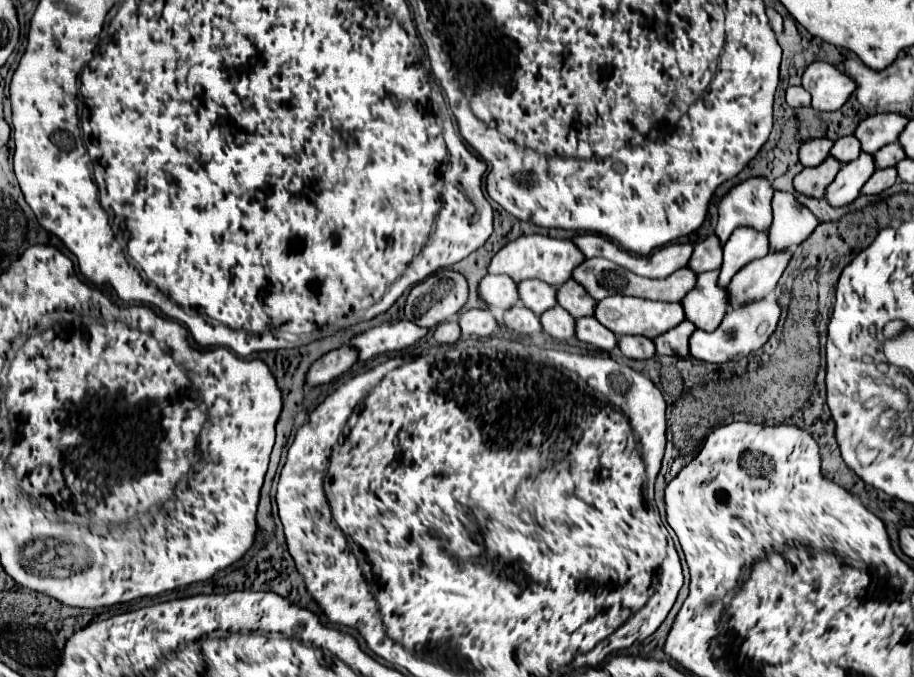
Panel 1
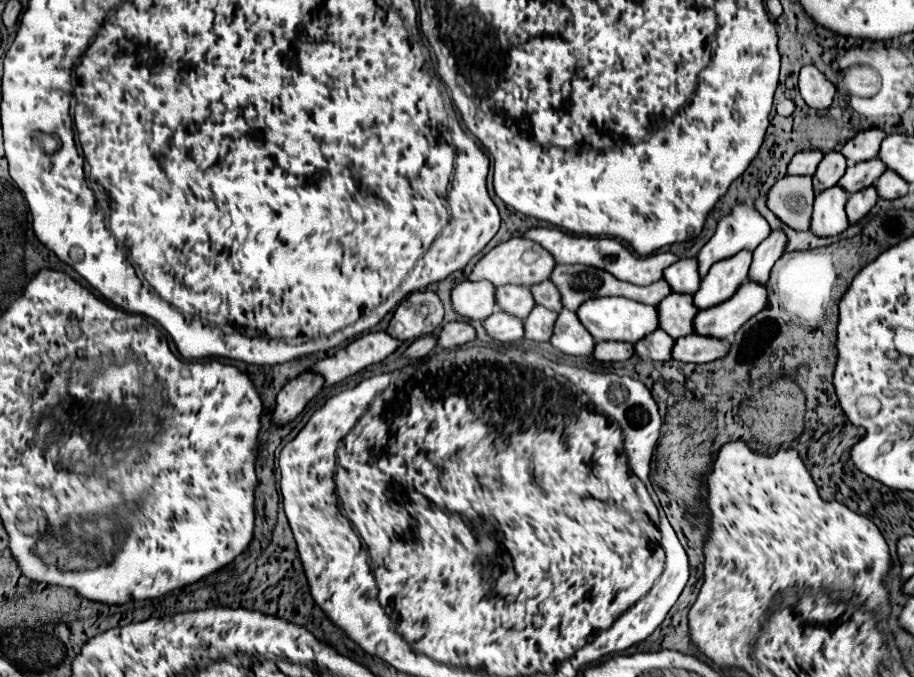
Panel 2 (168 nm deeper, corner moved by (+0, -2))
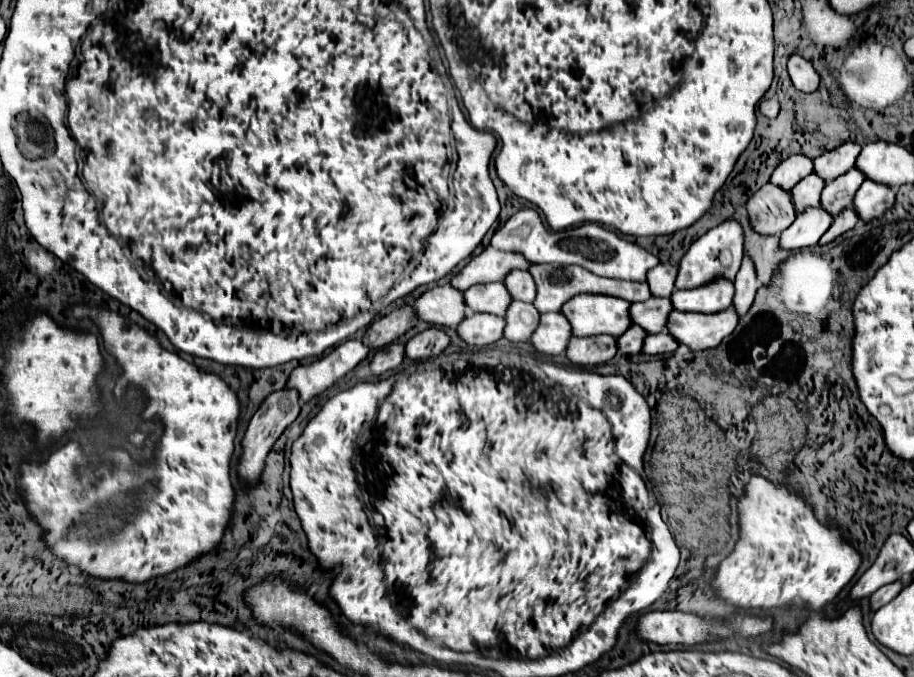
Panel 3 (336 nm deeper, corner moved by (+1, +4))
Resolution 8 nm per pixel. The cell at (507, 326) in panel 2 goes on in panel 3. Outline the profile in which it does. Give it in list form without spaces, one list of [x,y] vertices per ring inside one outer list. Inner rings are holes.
[[[469,314],[457,328],[459,336],[473,346],[487,346],[503,338],[505,318],[495,314]]]

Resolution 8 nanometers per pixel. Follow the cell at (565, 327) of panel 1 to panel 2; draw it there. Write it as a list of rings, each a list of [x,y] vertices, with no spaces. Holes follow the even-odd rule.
[[[534,306],[530,316],[524,320],[524,338],[536,340],[536,342],[550,340],[554,330],[554,320],[556,320],[554,312],[542,306]]]

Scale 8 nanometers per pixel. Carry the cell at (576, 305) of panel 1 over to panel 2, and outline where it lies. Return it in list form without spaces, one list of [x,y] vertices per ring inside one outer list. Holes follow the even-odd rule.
[[[544,280],[542,284],[534,284],[532,288],[532,296],[534,302],[552,310],[552,312],[560,312],[562,310],[562,302],[560,302],[560,294],[556,290],[556,286],[550,280]]]

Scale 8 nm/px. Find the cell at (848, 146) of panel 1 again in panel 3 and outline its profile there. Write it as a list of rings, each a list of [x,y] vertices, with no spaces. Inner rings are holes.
[[[811,172],[809,176],[805,176],[793,188],[793,202],[795,202],[797,212],[805,210],[805,206],[817,206],[823,188],[825,188],[825,180],[817,172]]]

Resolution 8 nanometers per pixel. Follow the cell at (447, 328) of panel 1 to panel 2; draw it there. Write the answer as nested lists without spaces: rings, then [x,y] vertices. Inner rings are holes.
[[[422,336],[418,340],[414,340],[406,350],[404,350],[404,356],[410,358],[410,360],[418,360],[418,358],[424,358],[426,354],[430,354],[432,350],[436,348],[436,336]]]

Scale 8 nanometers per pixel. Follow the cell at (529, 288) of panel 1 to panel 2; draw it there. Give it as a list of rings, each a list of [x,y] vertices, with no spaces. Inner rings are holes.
[[[502,286],[496,288],[496,304],[500,306],[500,310],[504,310],[510,316],[516,316],[520,320],[524,320],[530,310],[534,308],[534,298],[530,294],[530,288],[526,286]]]

